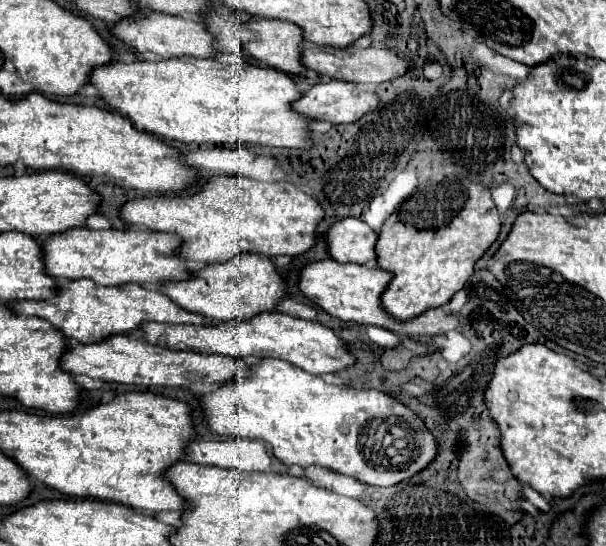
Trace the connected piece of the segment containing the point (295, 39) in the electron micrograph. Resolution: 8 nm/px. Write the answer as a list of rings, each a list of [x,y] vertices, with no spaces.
[[[251,20],[249,24],[243,24],[235,34],[221,36],[221,44],[225,48],[237,48],[237,44],[241,44],[243,52],[261,62],[263,66],[271,66],[295,76],[307,76],[309,70],[303,66],[299,54],[301,42],[303,42],[303,28],[283,20]]]

